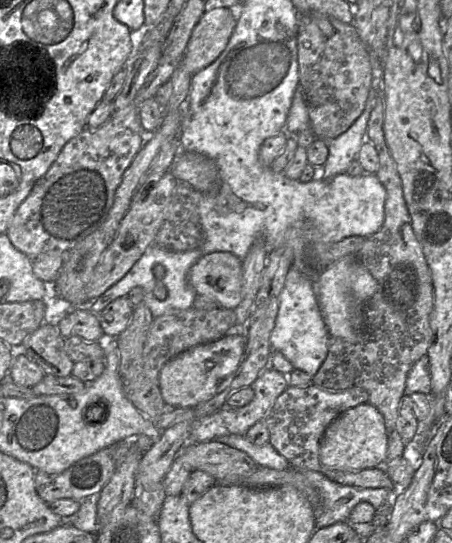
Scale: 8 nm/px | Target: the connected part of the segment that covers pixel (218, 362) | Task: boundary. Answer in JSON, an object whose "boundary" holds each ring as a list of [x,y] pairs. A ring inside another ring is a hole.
{"boundary":[[[228,332],[221,338],[189,348],[168,361],[160,370],[159,387],[170,408],[191,408],[209,400],[218,385],[235,372],[243,358],[246,337]]]}

